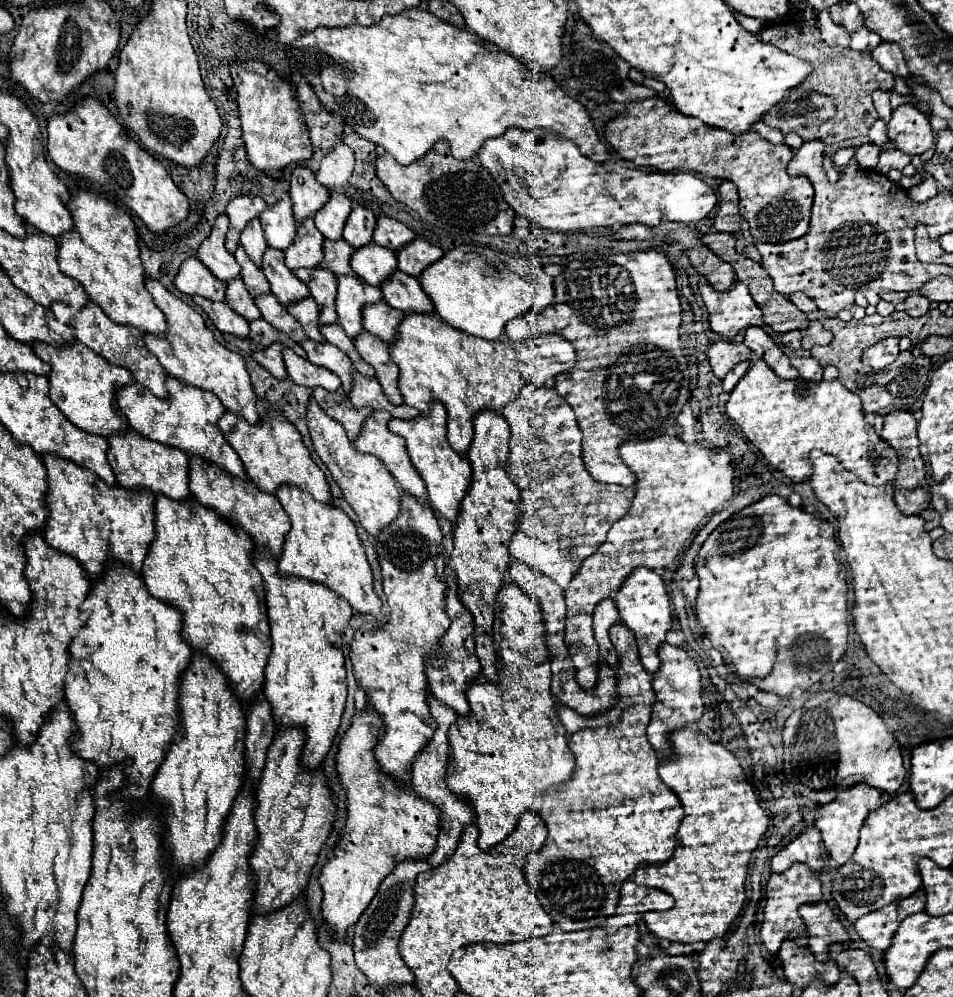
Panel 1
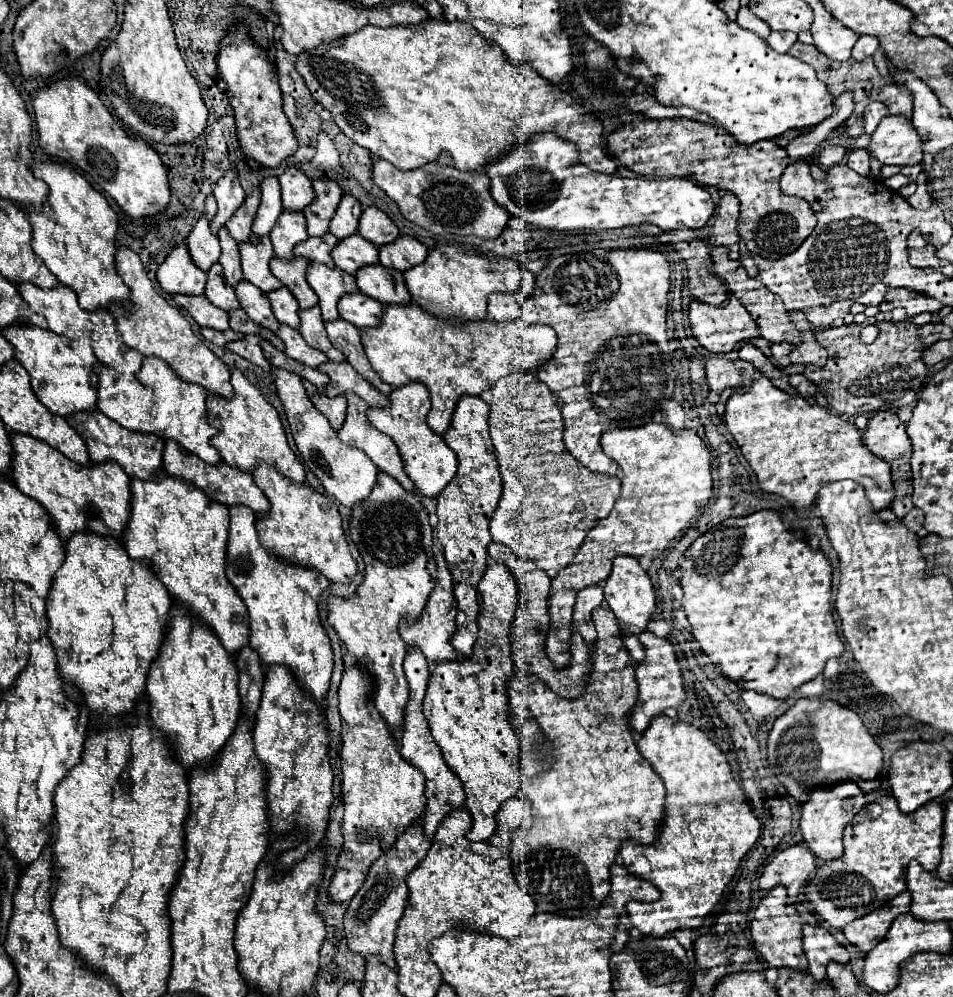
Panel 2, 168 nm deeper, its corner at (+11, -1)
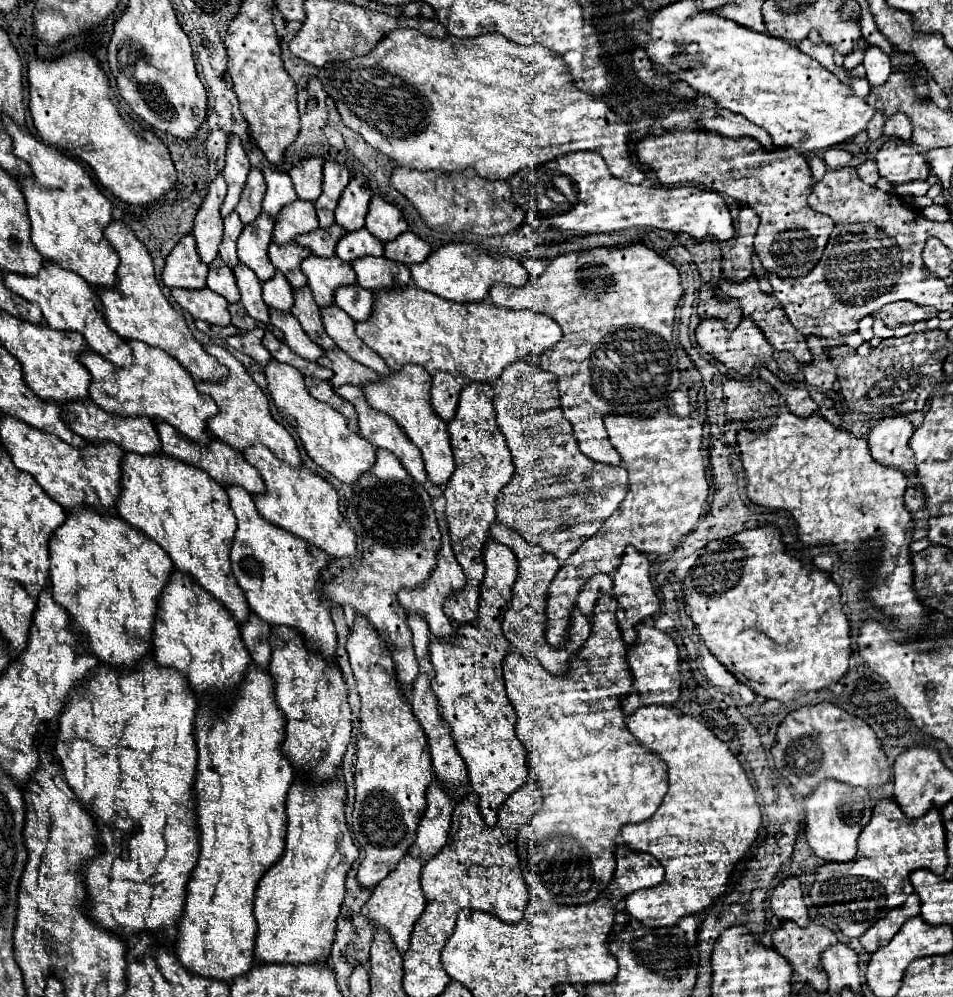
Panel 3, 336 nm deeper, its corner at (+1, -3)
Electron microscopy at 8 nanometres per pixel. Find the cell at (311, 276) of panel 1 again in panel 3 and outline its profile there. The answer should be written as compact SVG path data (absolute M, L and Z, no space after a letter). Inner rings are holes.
M294 241L286 243L286 245L276 245L276 243L270 243L268 247L268 257L272 261L272 265L276 269L280 269L288 283L292 285L292 289L298 289L302 285L306 285L306 277L304 273L300 271L300 263L302 259L306 259L312 251L308 247L302 247L302 245L296 245Z

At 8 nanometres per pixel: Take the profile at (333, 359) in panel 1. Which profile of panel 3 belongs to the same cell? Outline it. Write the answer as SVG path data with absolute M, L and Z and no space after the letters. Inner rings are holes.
M270 307L270 323L284 333L284 341L290 345L290 349L296 355L300 355L308 361L316 361L320 357L322 349L314 341L310 341L310 337L304 333L300 323L290 313L276 311Z

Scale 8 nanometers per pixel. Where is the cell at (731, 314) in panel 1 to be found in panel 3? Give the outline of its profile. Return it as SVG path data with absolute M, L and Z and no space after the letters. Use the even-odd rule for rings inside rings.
M704 319L696 327L696 343L702 347L704 353L712 355L718 363L724 363L730 371L736 371L744 377L752 375L754 367L758 367L764 361L774 357L774 349L764 341L764 335L760 333L760 329L756 329L756 325L752 325L752 321L748 321L748 319L742 319L742 323L736 327L734 333L728 333L724 329L724 325L720 325L720 321Z

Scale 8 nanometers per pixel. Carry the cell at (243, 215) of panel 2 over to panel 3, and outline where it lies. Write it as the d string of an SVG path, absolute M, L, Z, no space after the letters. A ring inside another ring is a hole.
M252 167L250 173L248 173L248 181L246 181L244 189L242 189L240 201L238 201L238 205L236 205L236 211L238 211L240 219L242 219L246 225L248 225L250 221L254 221L256 215L260 215L264 193L266 193L264 177L262 177L260 169Z

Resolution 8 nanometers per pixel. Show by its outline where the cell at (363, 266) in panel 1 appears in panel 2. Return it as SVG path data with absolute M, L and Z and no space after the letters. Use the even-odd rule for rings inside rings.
M356 233L352 237L342 239L338 243L338 247L334 247L332 259L338 269L342 269L350 275L356 275L358 269L378 263L378 247L372 245L370 241L362 239L362 235Z

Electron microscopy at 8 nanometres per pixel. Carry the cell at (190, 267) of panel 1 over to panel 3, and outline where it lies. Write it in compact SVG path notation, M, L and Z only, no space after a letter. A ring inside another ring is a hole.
M184 235L166 257L162 281L166 287L204 289L206 273L208 273L208 265L202 263L202 259L198 257L194 237Z

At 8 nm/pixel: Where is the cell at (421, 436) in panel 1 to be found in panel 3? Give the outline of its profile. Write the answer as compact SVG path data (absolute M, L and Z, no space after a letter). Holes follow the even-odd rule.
M404 365L398 373L390 373L388 377L380 375L378 381L364 383L362 389L364 389L366 401L374 409L390 415L404 429L404 433L410 437L410 441L422 453L428 479L434 485L440 485L440 483L446 483L450 479L450 475L454 473L454 457L452 457L452 449L450 449L448 427L434 413L434 409L430 405L430 383L432 383L432 377L426 373L424 367Z

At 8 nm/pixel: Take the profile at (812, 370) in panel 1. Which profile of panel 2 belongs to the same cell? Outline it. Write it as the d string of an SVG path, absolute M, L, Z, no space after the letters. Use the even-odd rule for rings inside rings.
M792 373L792 375L790 375L790 385L792 385L800 395L804 395L806 399L812 399L812 395L814 395L814 391L816 391L816 385L814 385L812 381L808 381L804 373Z

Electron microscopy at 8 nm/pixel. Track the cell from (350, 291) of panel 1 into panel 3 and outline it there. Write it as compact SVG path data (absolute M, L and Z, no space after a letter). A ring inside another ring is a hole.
M310 255L300 265L302 273L308 279L308 287L318 307L326 307L334 303L334 291L340 285L354 285L356 275L350 263L334 257L316 257Z

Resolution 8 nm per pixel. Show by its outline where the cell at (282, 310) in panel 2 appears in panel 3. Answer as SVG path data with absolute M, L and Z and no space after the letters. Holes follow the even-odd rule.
M276 271L272 279L262 281L262 299L268 307L278 311L290 311L292 307L292 287L288 285L286 277Z

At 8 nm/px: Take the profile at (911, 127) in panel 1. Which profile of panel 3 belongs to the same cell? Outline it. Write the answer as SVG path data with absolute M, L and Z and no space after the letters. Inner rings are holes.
M894 137L880 147L876 155L876 163L878 163L880 175L892 185L900 185L916 179L926 181L930 175L926 157L918 153L912 143L906 143Z

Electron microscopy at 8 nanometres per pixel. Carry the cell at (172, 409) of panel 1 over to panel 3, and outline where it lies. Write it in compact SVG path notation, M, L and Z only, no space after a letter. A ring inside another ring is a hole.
M124 340L124 345L114 351L112 359L104 359L88 347L80 355L80 363L92 375L92 383L88 387L90 397L108 413L116 415L146 415L150 419L162 419L170 423L174 429L190 437L200 445L208 445L206 435L206 419L218 413L212 397L200 393L194 385L190 373L168 353L162 349L144 345L142 341ZM120 359L120 365L114 361ZM112 363L114 365L112 365ZM117 366L117 367L116 367ZM128 368L128 369L127 369Z

